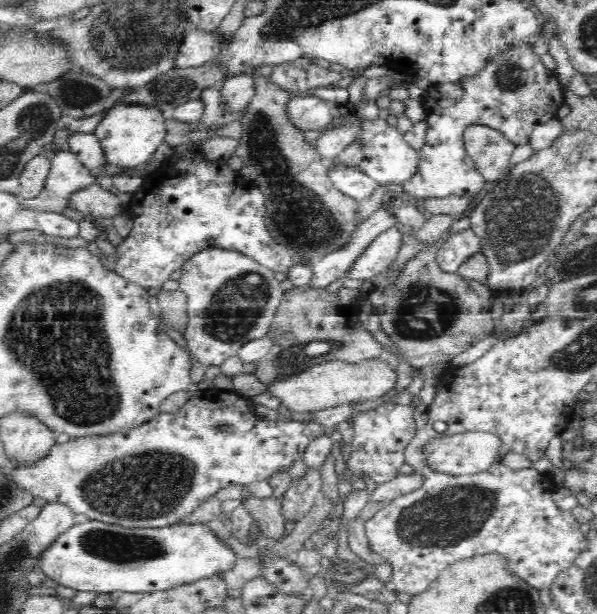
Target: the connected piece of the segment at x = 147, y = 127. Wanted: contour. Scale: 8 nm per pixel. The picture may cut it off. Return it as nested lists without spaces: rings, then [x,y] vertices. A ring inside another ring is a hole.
[[[118,99],[103,111],[94,133],[106,152],[108,163],[114,163],[123,168],[134,167],[146,162],[152,157],[158,145],[165,142],[167,120],[164,112],[152,103]]]

